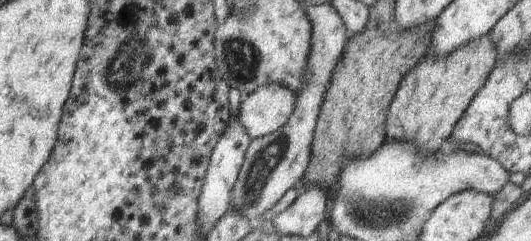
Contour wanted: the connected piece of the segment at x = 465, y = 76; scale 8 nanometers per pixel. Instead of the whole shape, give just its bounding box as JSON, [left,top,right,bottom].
[387,33,499,155]

